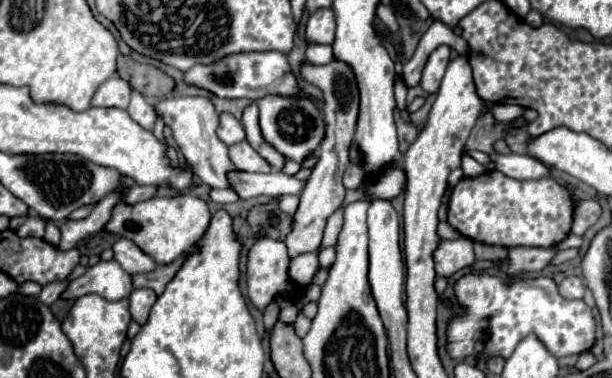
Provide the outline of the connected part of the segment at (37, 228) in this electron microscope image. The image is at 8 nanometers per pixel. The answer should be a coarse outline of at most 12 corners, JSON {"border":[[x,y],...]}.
{"border":[[30,216],[16,230],[20,238],[44,238],[44,222],[40,216]]}

